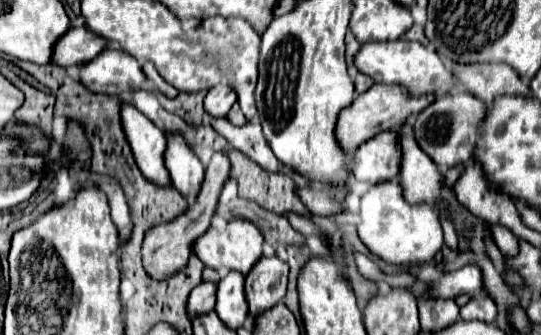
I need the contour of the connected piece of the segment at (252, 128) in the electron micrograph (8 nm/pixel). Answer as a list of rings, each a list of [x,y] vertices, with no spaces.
[[[217,118],[217,120],[211,120],[211,126],[223,138],[227,138],[231,148],[243,152],[245,156],[255,160],[261,168],[271,172],[287,170],[293,176],[291,168],[287,168],[281,160],[277,160],[277,156],[273,156],[273,150],[269,150],[269,142],[265,142],[265,134],[259,124],[247,122],[245,126],[233,126],[227,118]]]

